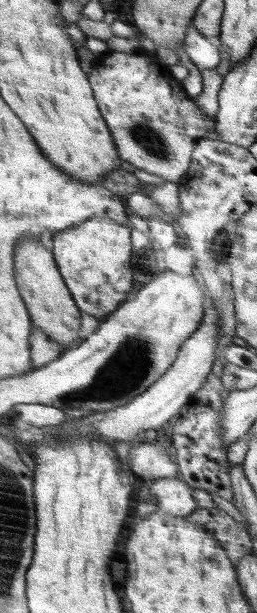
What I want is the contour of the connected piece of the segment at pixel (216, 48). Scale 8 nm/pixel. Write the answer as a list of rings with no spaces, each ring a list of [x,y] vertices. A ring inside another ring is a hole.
[[[197,26],[189,28],[186,50],[199,69],[217,69],[221,65],[222,56],[220,43],[203,35]]]

